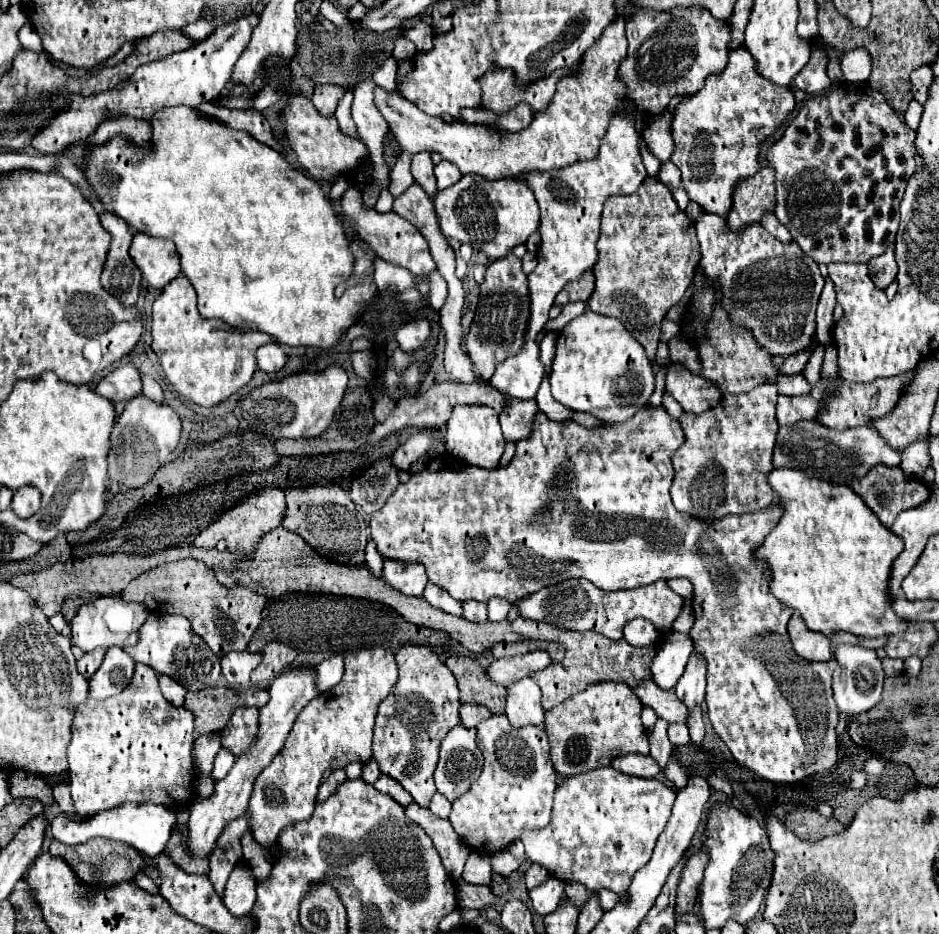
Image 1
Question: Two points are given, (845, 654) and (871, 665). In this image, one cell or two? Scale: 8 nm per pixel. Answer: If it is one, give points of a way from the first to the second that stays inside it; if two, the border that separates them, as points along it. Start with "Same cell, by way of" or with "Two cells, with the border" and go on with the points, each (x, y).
Same cell, by way of (859, 656)

